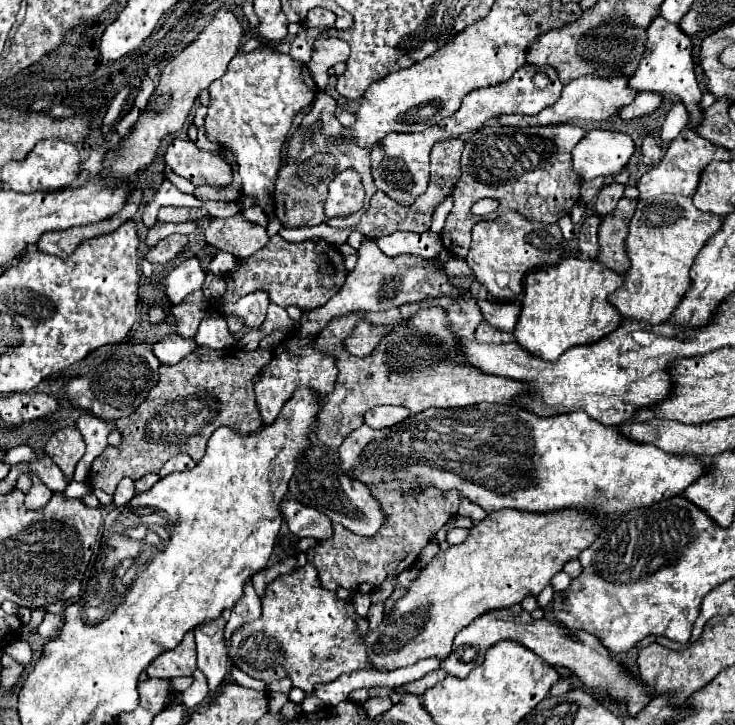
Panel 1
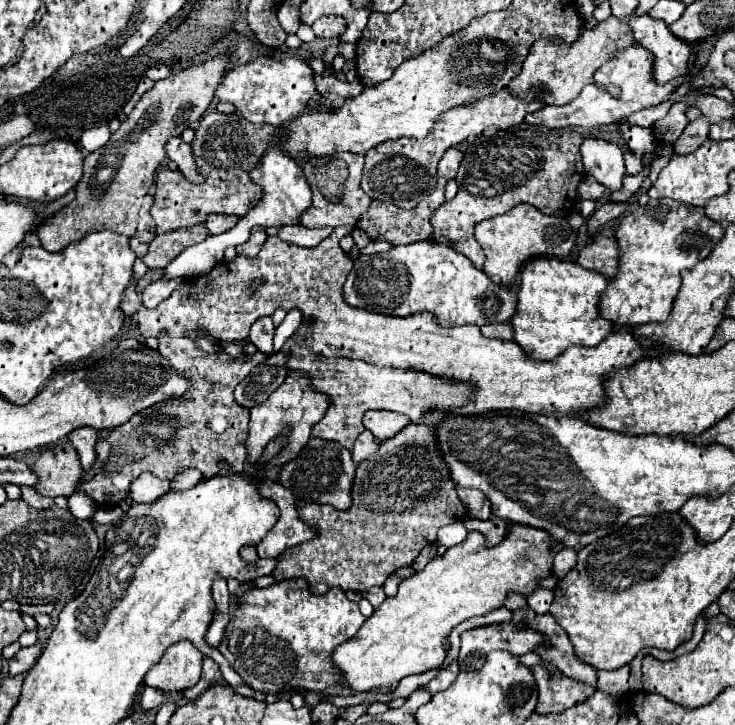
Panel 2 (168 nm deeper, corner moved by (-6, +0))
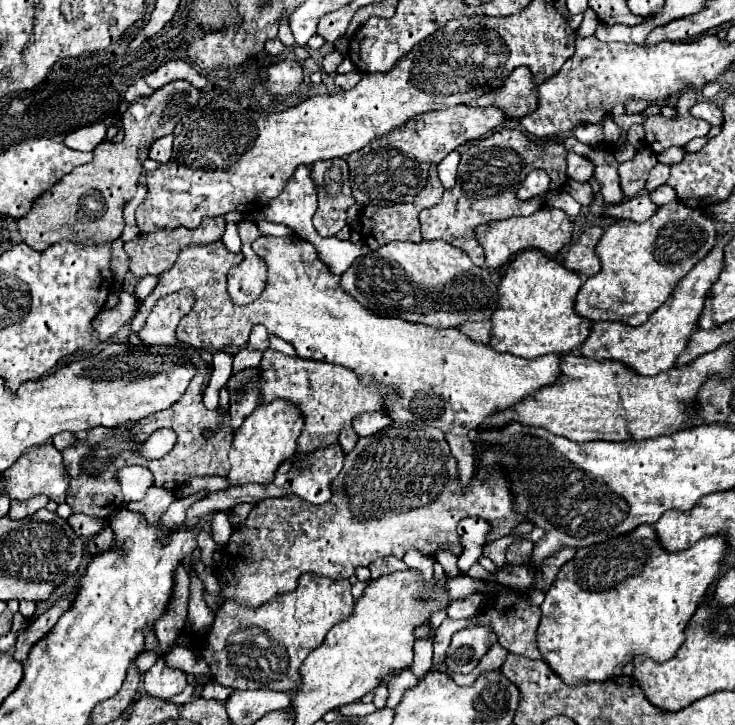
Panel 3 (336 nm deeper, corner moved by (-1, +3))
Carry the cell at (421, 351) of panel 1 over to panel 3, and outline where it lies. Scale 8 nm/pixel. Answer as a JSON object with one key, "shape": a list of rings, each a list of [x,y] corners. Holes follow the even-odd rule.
{"shape":[[[268,348],[262,354],[258,380],[260,404],[268,404],[276,398],[282,398],[300,408],[304,418],[304,430],[298,436],[300,454],[310,454],[318,448],[326,448],[328,444],[336,444],[340,430],[352,428],[354,416],[362,412],[382,410],[382,394],[378,392],[378,388],[376,386],[366,388],[352,370],[342,368],[338,364],[304,360],[298,356],[290,358],[272,348]]]}

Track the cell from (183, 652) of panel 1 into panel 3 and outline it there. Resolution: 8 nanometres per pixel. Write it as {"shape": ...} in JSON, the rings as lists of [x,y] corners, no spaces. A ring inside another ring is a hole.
{"shape":[[[160,658],[148,672],[144,672],[144,690],[150,696],[158,698],[172,698],[180,694],[188,684],[188,678],[182,670],[168,668],[164,658]]]}

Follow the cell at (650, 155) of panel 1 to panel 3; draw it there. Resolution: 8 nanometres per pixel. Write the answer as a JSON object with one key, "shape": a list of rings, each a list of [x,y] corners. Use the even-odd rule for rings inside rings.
{"shape":[[[656,164],[656,166],[652,168],[652,172],[650,172],[650,176],[648,176],[646,190],[648,190],[648,192],[652,192],[652,190],[656,190],[658,186],[666,184],[666,182],[668,182],[668,172],[670,172],[670,168],[668,168],[668,166]]]}

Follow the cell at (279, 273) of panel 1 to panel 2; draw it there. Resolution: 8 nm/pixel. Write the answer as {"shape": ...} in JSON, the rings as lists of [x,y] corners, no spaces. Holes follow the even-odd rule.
{"shape":[[[337,227],[327,239],[323,239],[317,247],[303,249],[297,245],[291,245],[287,241],[281,241],[277,235],[269,237],[259,255],[255,257],[243,257],[237,255],[233,261],[221,261],[211,273],[193,277],[189,283],[179,287],[171,293],[163,303],[159,303],[155,309],[147,309],[141,303],[140,297],[134,285],[129,286],[123,294],[121,309],[126,316],[135,315],[141,335],[143,337],[159,337],[161,333],[169,333],[175,337],[189,337],[189,339],[201,339],[205,335],[211,335],[217,341],[245,341],[249,335],[249,327],[263,315],[271,315],[275,309],[283,307],[285,311],[299,307],[303,311],[305,319],[315,319],[313,331],[305,345],[323,357],[347,357],[347,359],[361,359],[365,363],[377,365],[377,367],[399,367],[399,369],[421,369],[427,373],[435,373],[447,379],[459,379],[477,385],[477,393],[469,401],[469,405],[455,409],[453,413],[431,413],[425,419],[437,425],[445,415],[477,415],[485,411],[505,411],[505,409],[517,409],[523,413],[541,413],[541,415],[583,415],[593,409],[599,409],[605,405],[605,377],[607,373],[633,367],[641,359],[647,357],[645,347],[641,341],[631,333],[629,325],[623,325],[615,329],[603,343],[595,347],[569,347],[563,355],[559,355],[553,361],[535,361],[529,359],[521,351],[521,347],[515,341],[503,341],[503,339],[487,339],[481,335],[477,325],[461,325],[461,327],[441,327],[437,319],[429,313],[417,313],[407,317],[389,317],[371,313],[365,309],[349,307],[343,301],[343,283],[353,269],[353,259],[339,247],[339,241],[349,235],[353,227]]]}

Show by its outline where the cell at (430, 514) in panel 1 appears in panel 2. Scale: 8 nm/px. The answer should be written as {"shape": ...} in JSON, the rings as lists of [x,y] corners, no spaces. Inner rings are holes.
{"shape":[[[409,423],[395,437],[381,443],[377,455],[361,461],[357,465],[355,481],[353,481],[353,507],[349,511],[339,511],[329,505],[301,503],[299,515],[307,525],[319,527],[319,533],[301,545],[295,545],[281,553],[279,565],[273,575],[281,579],[303,577],[309,579],[309,589],[315,595],[325,595],[331,587],[341,587],[343,591],[363,593],[375,585],[383,585],[393,571],[399,567],[409,567],[421,549],[429,543],[435,543],[435,533],[457,519],[463,519],[465,505],[459,501],[455,483],[449,479],[449,469],[441,453],[437,451],[437,443],[433,439],[433,429],[423,423]]]}

